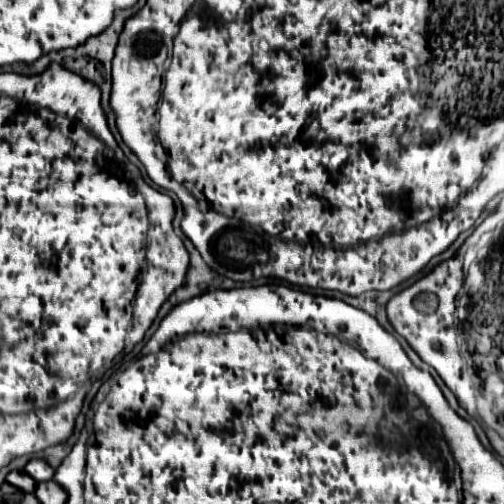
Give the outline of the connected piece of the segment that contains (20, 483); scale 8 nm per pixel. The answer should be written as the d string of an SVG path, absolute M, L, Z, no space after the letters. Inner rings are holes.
M11 471L11 473L7 475L7 481L9 481L11 485L19 487L19 489L25 491L25 493L33 493L33 491L35 491L35 485L37 485L37 481L31 479L25 471Z

